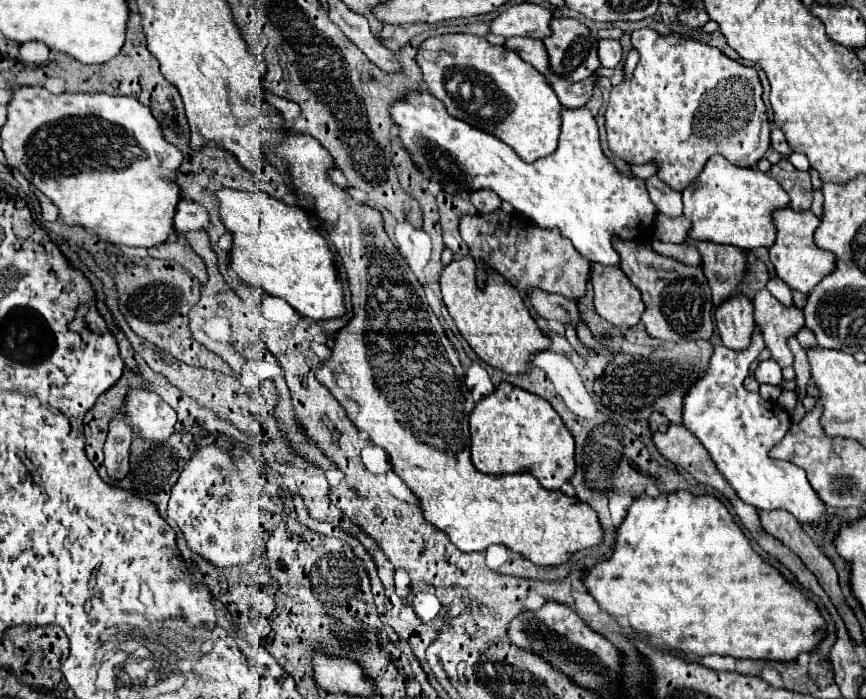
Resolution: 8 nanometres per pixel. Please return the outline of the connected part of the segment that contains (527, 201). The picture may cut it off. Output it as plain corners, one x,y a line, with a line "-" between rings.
405,92
401,100
395,100
391,104
389,114
399,128
399,138
409,158
415,162
415,166
419,166
419,170
423,170
423,174
427,174
427,178
439,182
443,186
443,192
453,196
489,188
497,192
501,200
509,202
521,216
529,218
541,228
557,228
589,262
599,262
605,266
619,264
619,254
611,246
611,236
615,234
623,240
635,240
637,236
647,236
649,230
651,236
657,210
649,200
645,180
621,176
615,166
605,158
599,144
597,122
587,106
579,110
561,108
561,136
557,150
545,158
535,160
533,164
525,164
505,142
499,142
499,138
495,138
493,134
487,134
463,120
455,120
453,116
449,116
443,102
439,102
429,92

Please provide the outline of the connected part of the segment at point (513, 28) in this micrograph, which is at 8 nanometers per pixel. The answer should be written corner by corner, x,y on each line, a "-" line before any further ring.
513,4
509,10
501,12
491,24
491,34
509,38
509,36
529,36
529,38
547,38
551,34
549,20
553,18
551,10
537,4

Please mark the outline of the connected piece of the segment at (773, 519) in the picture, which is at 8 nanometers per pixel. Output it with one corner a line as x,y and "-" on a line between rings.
757,510
757,516
761,520
761,526
773,534
777,540
781,540
791,552
795,552
803,564
817,576
823,590
829,594
833,602
843,602
837,572
829,558
825,558
815,542
803,532
801,524
795,520
795,516
787,514
785,510

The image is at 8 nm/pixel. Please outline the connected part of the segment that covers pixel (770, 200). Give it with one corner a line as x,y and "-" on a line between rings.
711,156
703,166
703,172
699,174
699,180
683,190
685,214
687,218
691,218
689,238
735,244
745,250
761,246
769,248
775,242
771,212
777,208
787,208
789,196
771,176
759,170
735,166
723,156

